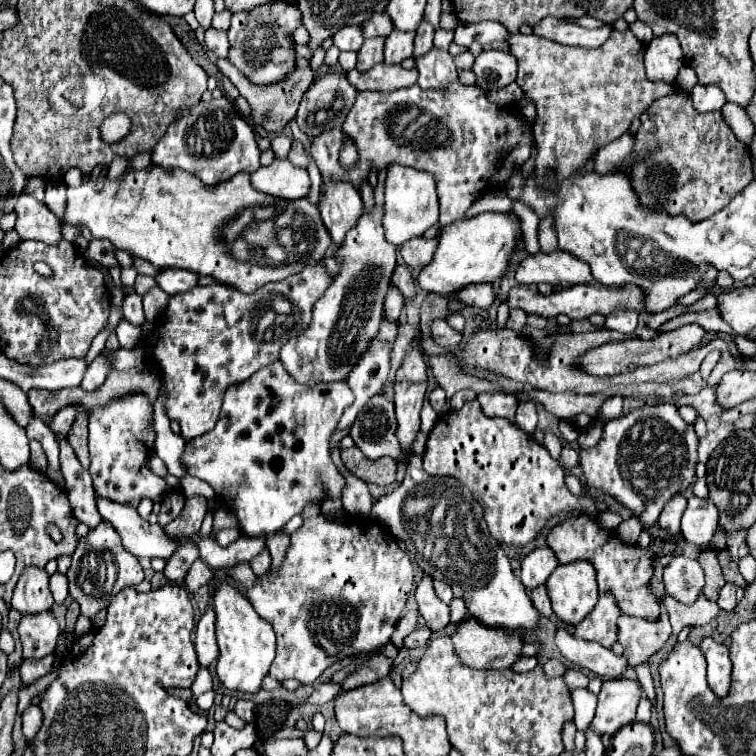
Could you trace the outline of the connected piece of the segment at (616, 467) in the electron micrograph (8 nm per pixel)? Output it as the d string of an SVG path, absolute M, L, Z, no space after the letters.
M643 405L609 421L597 447L579 451L581 469L591 487L613 495L631 513L639 515L643 525L653 525L663 505L695 481L697 443L693 425L681 419L675 405Z

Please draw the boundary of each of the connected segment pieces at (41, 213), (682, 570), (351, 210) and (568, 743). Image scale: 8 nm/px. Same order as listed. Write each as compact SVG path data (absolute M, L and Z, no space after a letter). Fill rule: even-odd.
M21 195L15 205L15 231L21 239L35 239L47 245L61 241L61 225L45 203L31 195Z
M675 555L671 563L665 567L665 591L685 603L691 605L703 591L703 571L701 565L695 559L689 559L685 555Z
M329 179L321 181L321 195L317 205L335 245L341 243L341 239L351 227L355 227L359 215L363 213L359 189L351 183L329 183Z
M573 721L565 723L565 727L563 727L563 743L565 743L565 749L567 749L567 751L573 751L573 749L575 749L575 743L573 743L575 733L577 733L575 723L573 723Z

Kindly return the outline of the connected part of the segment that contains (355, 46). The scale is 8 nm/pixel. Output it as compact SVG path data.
M349 25L349 27L341 27L341 31L337 31L333 35L333 45L339 51L359 51L359 47L363 45L363 33L361 27Z

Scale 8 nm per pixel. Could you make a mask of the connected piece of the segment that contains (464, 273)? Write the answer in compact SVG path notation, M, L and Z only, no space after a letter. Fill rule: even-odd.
M481 213L473 219L461 219L449 227L443 227L431 263L425 265L417 277L419 287L435 295L449 297L473 283L493 283L509 269L507 257L515 251L517 231L519 217L515 213Z

